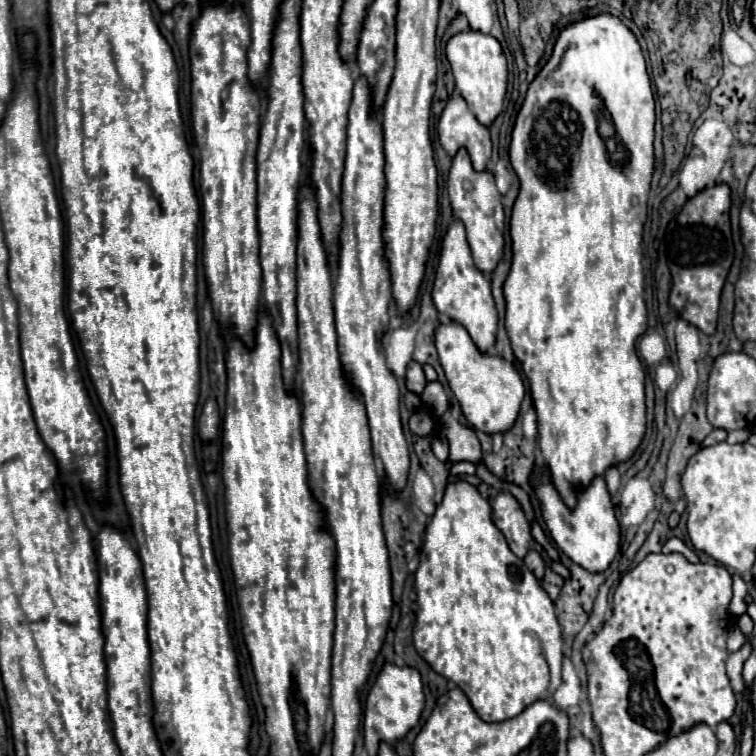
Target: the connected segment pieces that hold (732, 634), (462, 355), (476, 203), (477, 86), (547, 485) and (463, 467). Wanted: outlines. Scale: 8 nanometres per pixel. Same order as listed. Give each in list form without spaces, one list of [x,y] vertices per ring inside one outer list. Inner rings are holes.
[[[733,626],[728,634],[727,652],[737,652],[743,644],[745,644],[745,636],[743,636],[743,632],[739,630],[738,626]]]
[[[457,322],[441,324],[435,332],[435,344],[447,382],[453,394],[457,396],[467,422],[485,434],[497,434],[497,432],[503,434],[511,430],[519,414],[521,400],[525,396],[523,380],[519,372],[513,368],[513,364],[509,364],[499,356],[479,352],[469,332]]]
[[[461,148],[457,152],[457,156],[453,158],[453,166],[451,166],[447,184],[449,184],[447,192],[449,192],[453,216],[457,220],[461,220],[467,230],[467,242],[471,246],[475,266],[483,274],[491,274],[497,268],[497,264],[503,256],[503,246],[505,246],[505,238],[503,238],[505,214],[503,214],[503,206],[501,206],[501,194],[495,188],[495,178],[489,172],[475,172],[471,166],[471,160],[467,156],[467,150]]]
[[[469,30],[469,32],[461,32],[461,34],[453,36],[447,42],[445,54],[447,54],[447,60],[449,60],[453,76],[455,76],[455,88],[469,104],[475,118],[483,126],[489,126],[501,114],[503,100],[507,94],[509,70],[507,70],[507,60],[503,56],[501,44],[489,34]]]
[[[537,474],[535,478],[531,478],[531,484],[537,492],[537,498],[541,502],[543,508],[543,516],[545,522],[549,526],[549,532],[553,536],[553,540],[559,544],[559,548],[579,566],[583,566],[589,572],[605,572],[609,568],[609,564],[613,562],[615,554],[619,552],[619,522],[615,518],[615,510],[609,498],[609,492],[605,488],[605,480],[603,478],[595,478],[591,482],[589,488],[585,488],[579,496],[577,496],[577,506],[573,510],[569,510],[561,496],[557,494],[555,486],[543,478],[541,474]]]
[[[468,461],[454,462],[450,468],[450,473],[457,477],[464,474],[475,475],[476,466]]]

